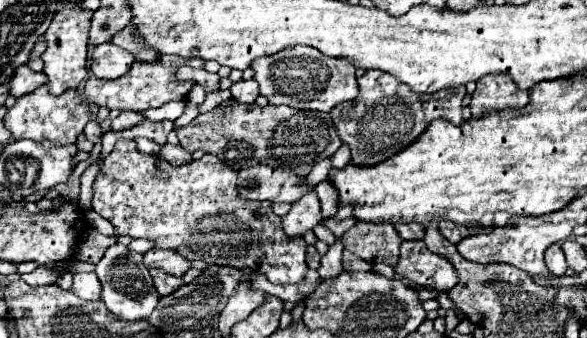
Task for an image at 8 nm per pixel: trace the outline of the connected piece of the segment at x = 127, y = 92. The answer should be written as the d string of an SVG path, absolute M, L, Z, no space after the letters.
M161 56L159 64L145 64L145 62L133 62L131 70L117 78L117 80L99 80L95 76L91 76L85 82L85 100L91 106L97 108L117 108L117 110L135 110L135 112L145 112L149 108L159 108L165 102L171 100L185 100L189 90L191 90L191 82L181 82L175 78L175 70L181 64L189 64L195 68L203 66L201 58L193 58L193 60L185 60L185 58L177 58L177 56Z

